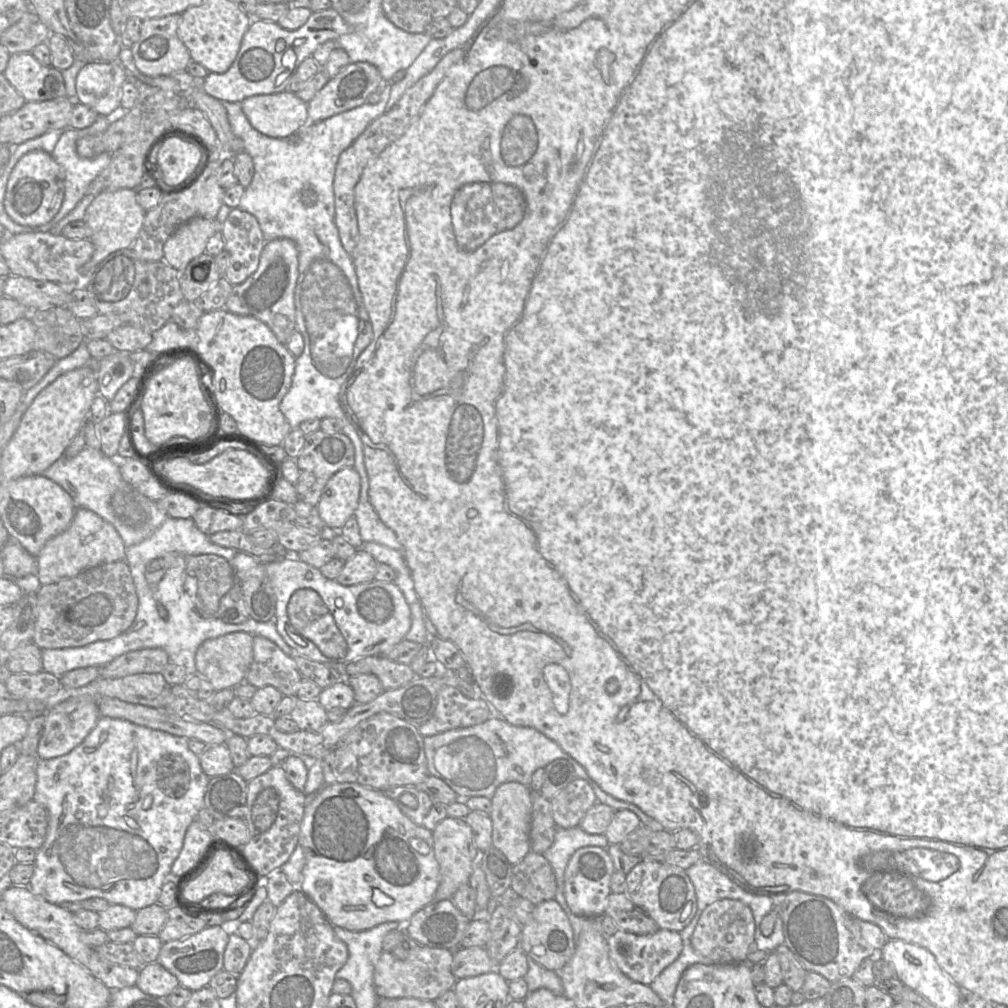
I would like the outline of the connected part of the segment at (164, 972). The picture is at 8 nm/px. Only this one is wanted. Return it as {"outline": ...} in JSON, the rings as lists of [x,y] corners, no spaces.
{"outline":[[[156,961],[145,964],[139,969],[136,986],[145,994],[154,997],[167,997],[179,986],[179,981],[175,975]]]}

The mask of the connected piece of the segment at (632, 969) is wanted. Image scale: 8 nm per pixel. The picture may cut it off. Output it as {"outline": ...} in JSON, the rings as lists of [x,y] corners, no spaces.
{"outline":[[[663,928],[646,935],[637,935],[619,929],[613,935],[606,937],[609,957],[613,964],[631,980],[644,985],[650,985],[666,967],[679,957],[683,949],[680,933]]]}

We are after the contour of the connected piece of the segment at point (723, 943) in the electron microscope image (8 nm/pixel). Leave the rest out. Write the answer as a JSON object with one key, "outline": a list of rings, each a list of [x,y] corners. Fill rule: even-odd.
{"outline":[[[721,899],[708,905],[694,929],[691,946],[713,964],[742,963],[755,942],[755,922],[751,908],[740,900]]]}

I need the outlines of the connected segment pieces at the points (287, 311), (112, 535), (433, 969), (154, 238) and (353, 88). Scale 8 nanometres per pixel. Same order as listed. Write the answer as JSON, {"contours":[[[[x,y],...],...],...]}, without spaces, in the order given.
{"contours":[[[[287,238],[266,242],[256,271],[244,282],[233,285],[225,309],[238,315],[252,316],[264,322],[278,341],[286,345],[295,330],[294,291],[298,278],[298,250]]],[[[78,507],[68,528],[51,538],[41,549],[36,575],[41,585],[75,577],[84,570],[101,564],[125,560],[126,546],[115,527],[96,513]]],[[[418,946],[404,960],[396,958],[392,952],[383,951],[374,969],[374,986],[379,998],[414,998],[434,1001],[441,994],[453,990],[457,978],[452,974],[451,965],[454,950]]],[[[220,158],[210,163],[201,178],[190,189],[162,196],[157,206],[146,211],[142,227],[131,246],[135,255],[142,261],[154,262],[163,259],[163,246],[176,229],[194,217],[215,219],[224,203],[225,189],[219,185]]],[[[368,62],[348,64],[307,103],[309,122],[318,122],[358,107],[383,84],[378,69]]]]}

